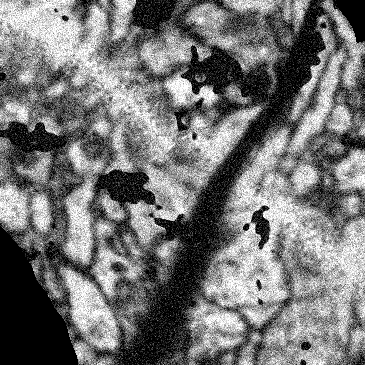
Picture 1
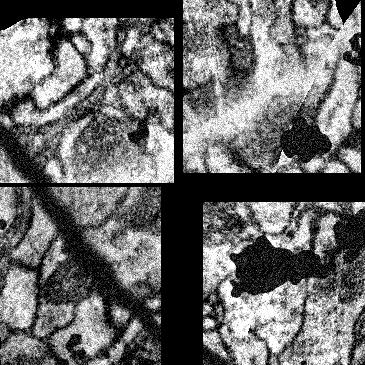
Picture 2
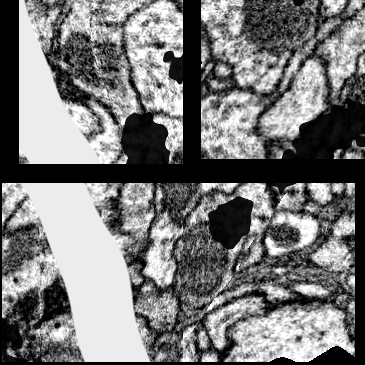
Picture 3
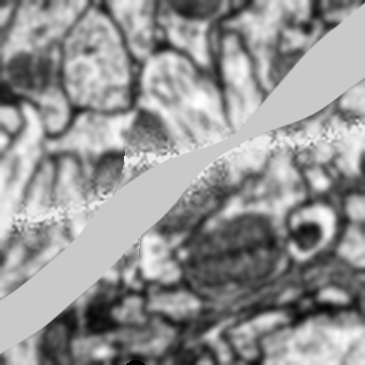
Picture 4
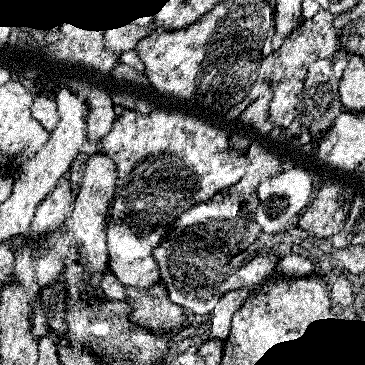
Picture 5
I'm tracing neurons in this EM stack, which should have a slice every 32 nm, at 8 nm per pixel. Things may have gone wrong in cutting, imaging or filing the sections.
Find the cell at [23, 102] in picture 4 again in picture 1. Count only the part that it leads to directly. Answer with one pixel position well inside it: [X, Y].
[309, 125]

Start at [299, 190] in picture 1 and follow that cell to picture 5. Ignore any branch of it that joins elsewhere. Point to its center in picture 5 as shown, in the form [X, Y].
[45, 111]

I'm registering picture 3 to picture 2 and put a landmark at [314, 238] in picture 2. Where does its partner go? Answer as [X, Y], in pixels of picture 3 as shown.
[137, 105]

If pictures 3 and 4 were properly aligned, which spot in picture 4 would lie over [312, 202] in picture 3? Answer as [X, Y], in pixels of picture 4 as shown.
[316, 191]

